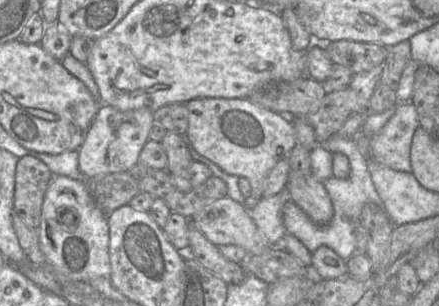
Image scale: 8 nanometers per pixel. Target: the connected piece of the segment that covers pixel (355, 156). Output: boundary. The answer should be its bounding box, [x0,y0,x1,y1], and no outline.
[282,134,382,261]

